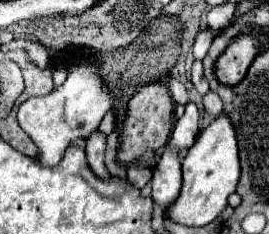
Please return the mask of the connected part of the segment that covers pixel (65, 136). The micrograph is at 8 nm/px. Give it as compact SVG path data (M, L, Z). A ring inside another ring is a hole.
M95 58L83 60L69 68L69 76L63 86L55 88L47 96L29 98L17 110L19 126L27 132L27 136L37 146L37 160L43 166L55 166L61 162L63 152L77 140L87 138L91 132L97 130L103 116L113 108L113 98L103 90L103 82L97 74Z

